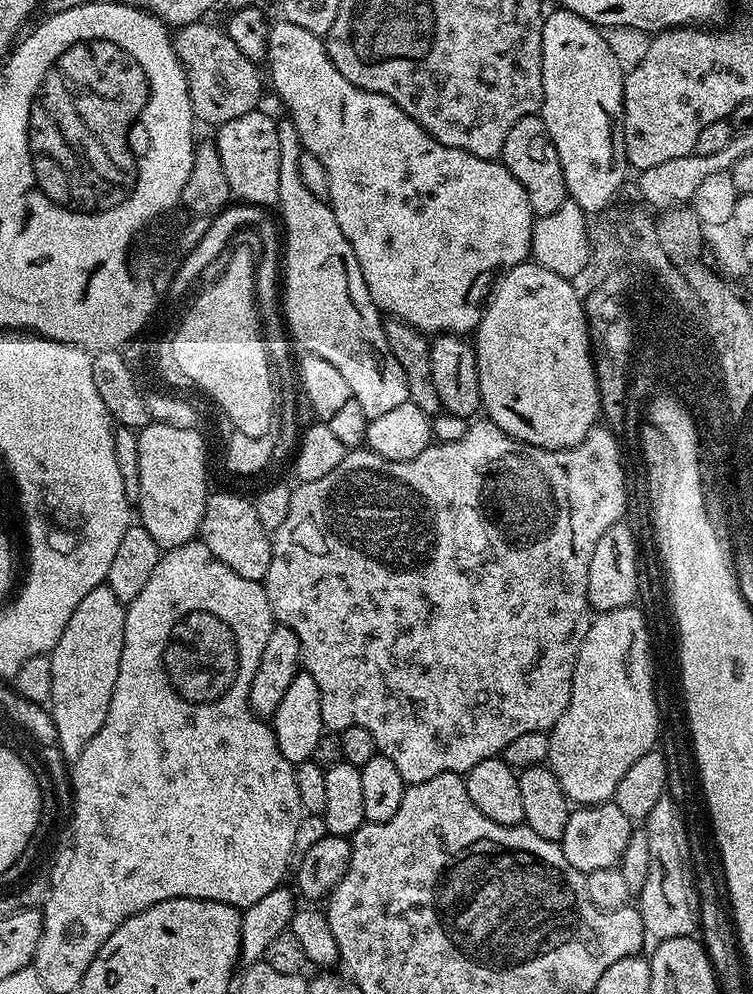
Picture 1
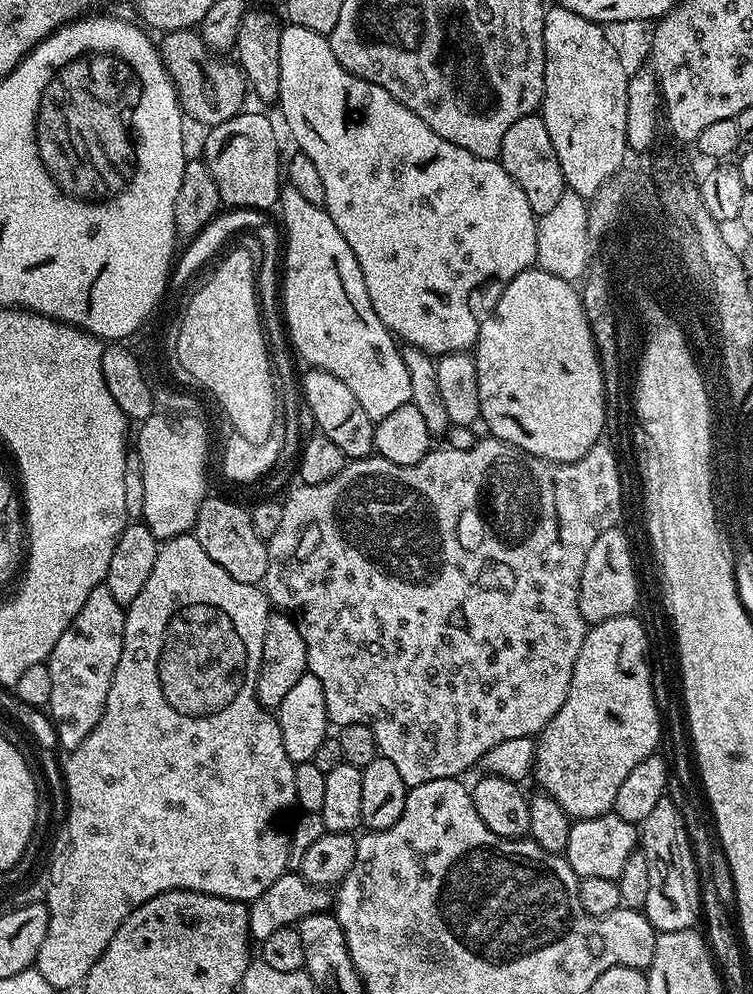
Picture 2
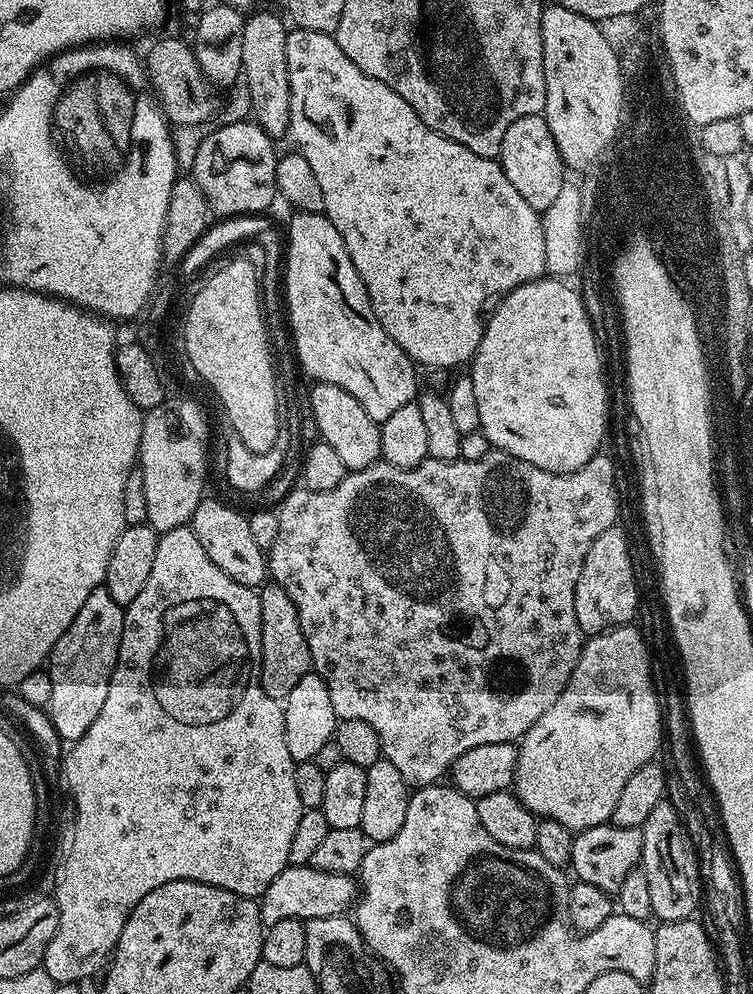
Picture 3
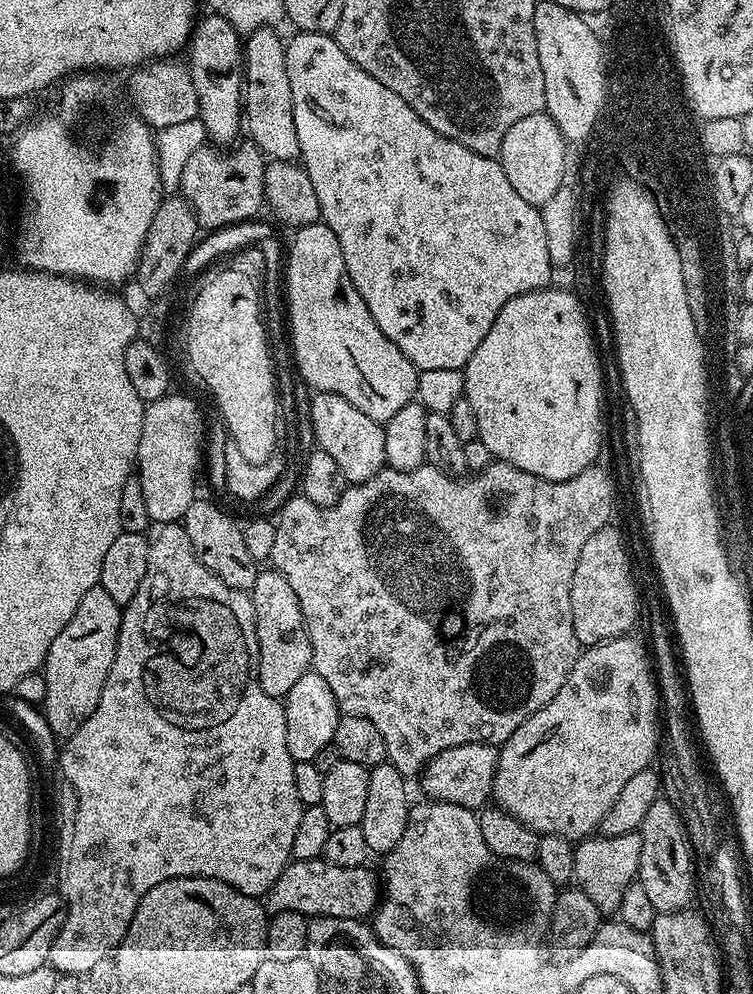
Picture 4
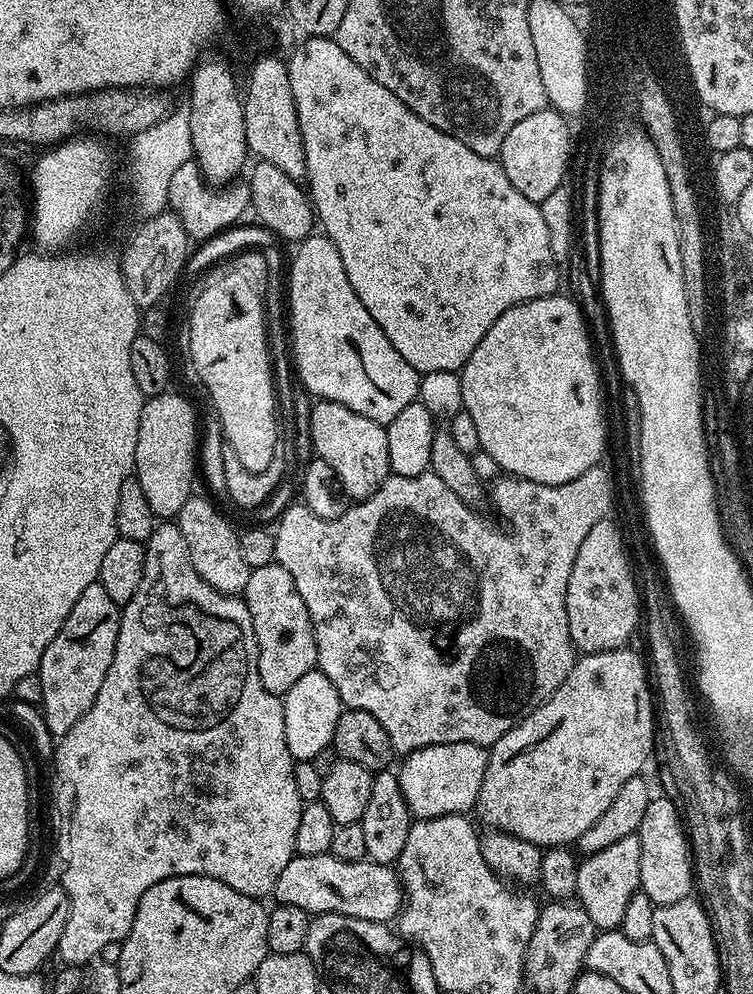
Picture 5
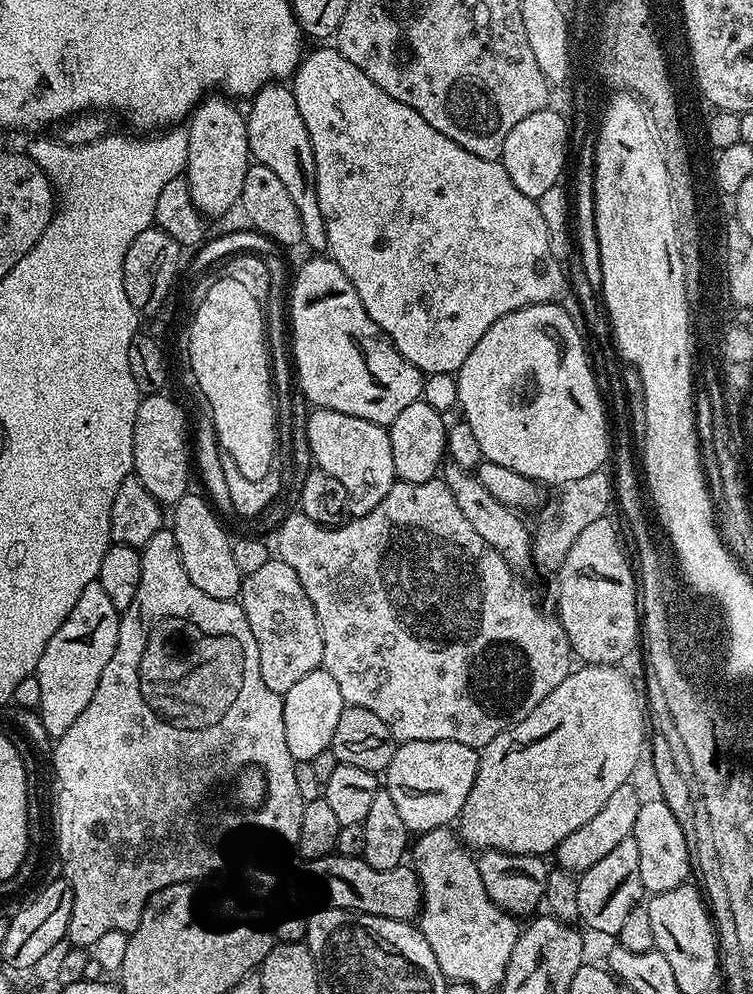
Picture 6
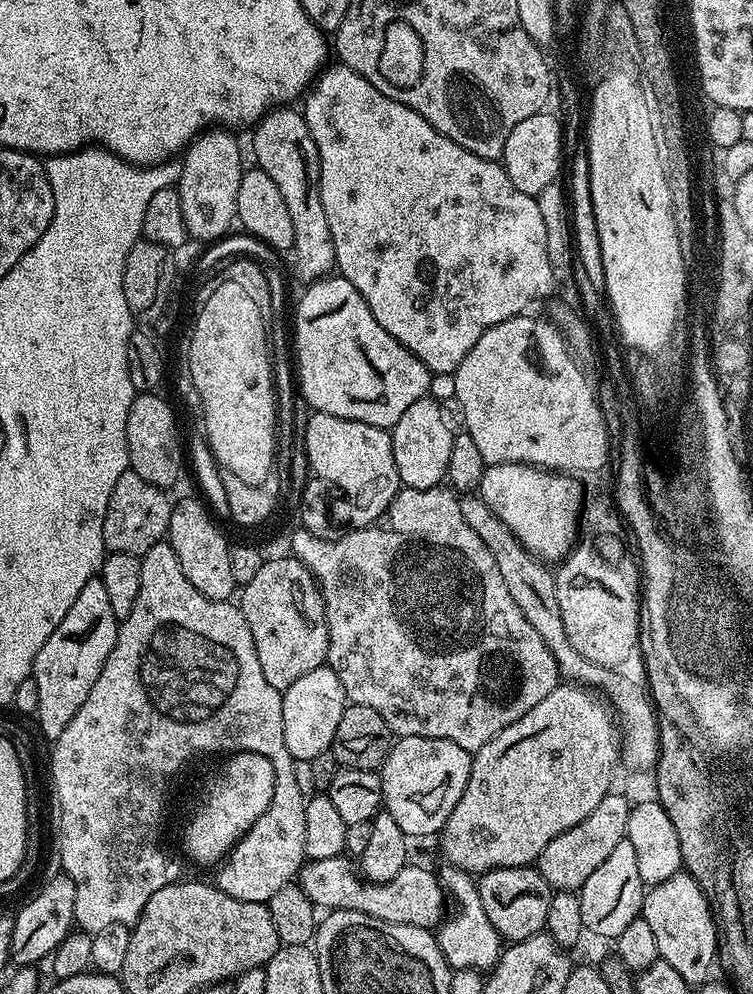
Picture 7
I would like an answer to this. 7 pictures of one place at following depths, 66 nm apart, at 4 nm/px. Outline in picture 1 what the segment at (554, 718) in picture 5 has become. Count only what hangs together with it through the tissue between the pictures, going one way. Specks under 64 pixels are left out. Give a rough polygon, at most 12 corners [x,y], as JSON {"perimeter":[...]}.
{"perimeter":[[636,606],[593,619],[546,766],[609,803],[657,747],[652,644]]}

